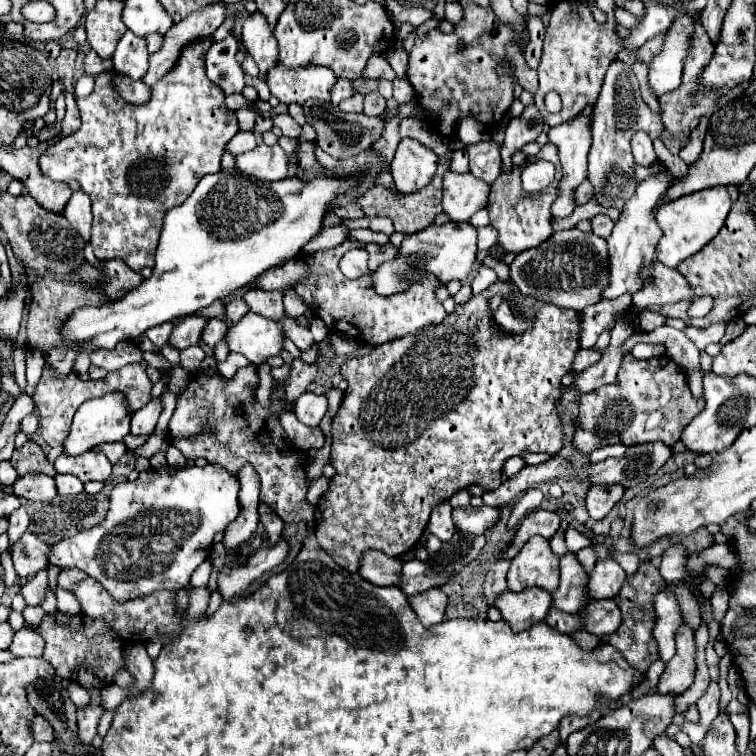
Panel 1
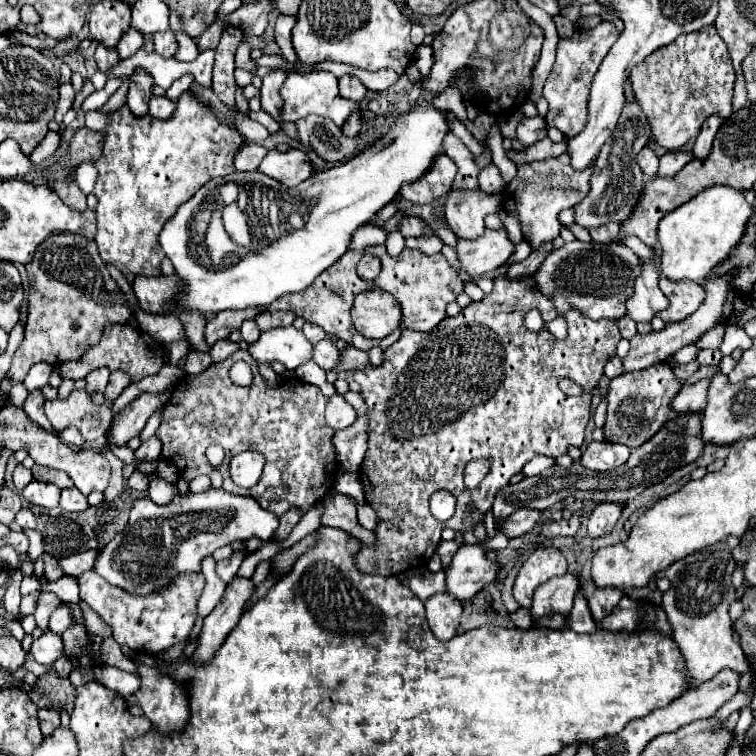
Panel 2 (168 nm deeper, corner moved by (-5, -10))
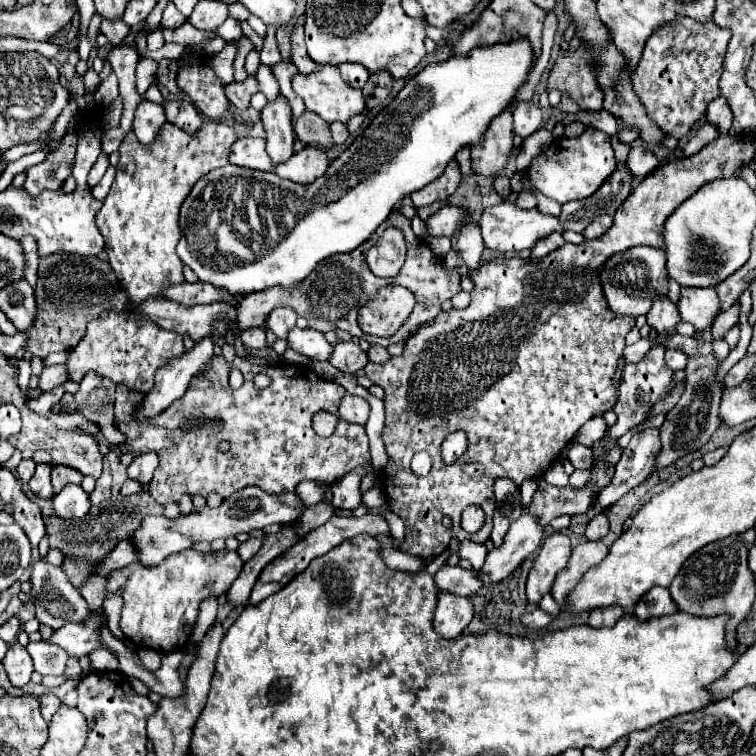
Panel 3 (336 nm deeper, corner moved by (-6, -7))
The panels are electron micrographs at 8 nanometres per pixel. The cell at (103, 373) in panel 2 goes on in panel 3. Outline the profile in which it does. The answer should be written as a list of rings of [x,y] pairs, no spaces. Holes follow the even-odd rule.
[[[92,371],[84,375],[84,379],[80,381],[80,389],[76,393],[76,401],[82,415],[90,423],[98,425],[100,435],[106,439],[112,437],[112,433],[116,431],[112,427],[114,425],[112,393],[114,393],[114,383]]]

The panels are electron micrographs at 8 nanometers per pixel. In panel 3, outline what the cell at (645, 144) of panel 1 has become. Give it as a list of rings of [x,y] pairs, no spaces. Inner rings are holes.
[[[634,145],[628,153],[626,165],[634,177],[646,177],[660,165],[660,161],[656,159],[656,155],[650,149],[646,149],[642,145]]]

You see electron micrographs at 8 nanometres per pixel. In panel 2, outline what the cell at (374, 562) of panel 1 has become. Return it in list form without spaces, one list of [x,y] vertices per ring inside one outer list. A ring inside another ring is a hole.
[[[407,572],[405,578],[401,580],[407,588],[411,588],[411,592],[415,592],[415,596],[425,602],[429,596],[437,594],[437,592],[445,592],[445,574],[441,572],[427,572],[427,574],[413,574]]]

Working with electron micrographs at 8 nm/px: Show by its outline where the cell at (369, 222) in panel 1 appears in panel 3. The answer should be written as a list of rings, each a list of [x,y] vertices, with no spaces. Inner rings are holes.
[[[446,205],[442,207],[438,213],[434,213],[432,217],[428,217],[426,225],[428,225],[428,233],[430,235],[446,235],[446,237],[452,237],[458,227],[462,225],[462,221],[470,219],[472,213],[466,211],[466,209],[460,209],[456,205]]]

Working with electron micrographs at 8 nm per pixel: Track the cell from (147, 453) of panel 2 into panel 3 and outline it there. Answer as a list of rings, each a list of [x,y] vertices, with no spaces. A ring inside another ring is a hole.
[[[144,453],[140,457],[134,457],[132,465],[128,467],[128,477],[138,481],[142,487],[148,487],[148,483],[152,481],[152,473],[158,465],[158,457],[156,453]]]

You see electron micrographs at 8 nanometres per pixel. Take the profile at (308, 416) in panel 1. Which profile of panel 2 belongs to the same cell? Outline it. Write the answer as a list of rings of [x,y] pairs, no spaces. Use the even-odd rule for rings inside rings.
[[[333,396],[327,402],[325,408],[325,424],[333,430],[343,430],[347,426],[351,426],[355,422],[357,414],[353,410],[353,406],[349,406],[343,396]]]

